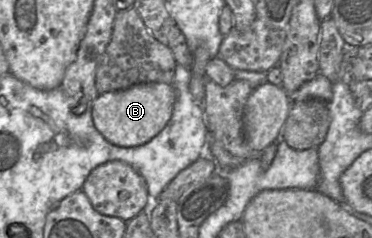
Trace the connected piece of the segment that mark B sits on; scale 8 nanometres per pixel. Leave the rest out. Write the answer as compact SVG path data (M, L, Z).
M140 83L127 89L99 94L91 107L94 126L110 143L136 147L154 138L169 122L176 99L172 84Z

